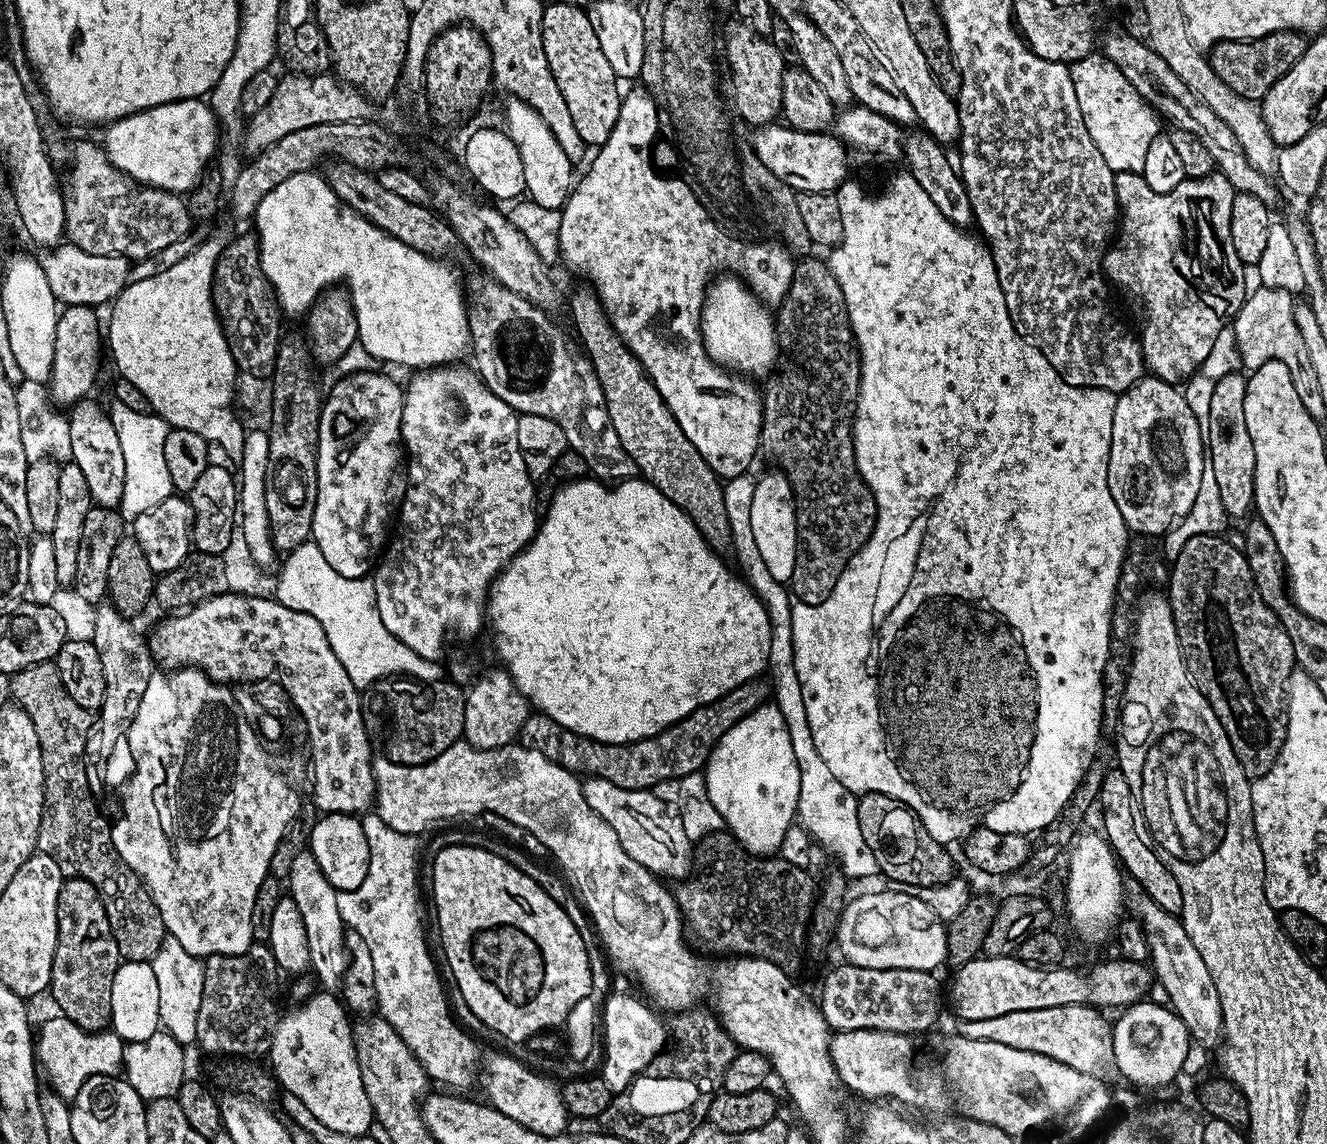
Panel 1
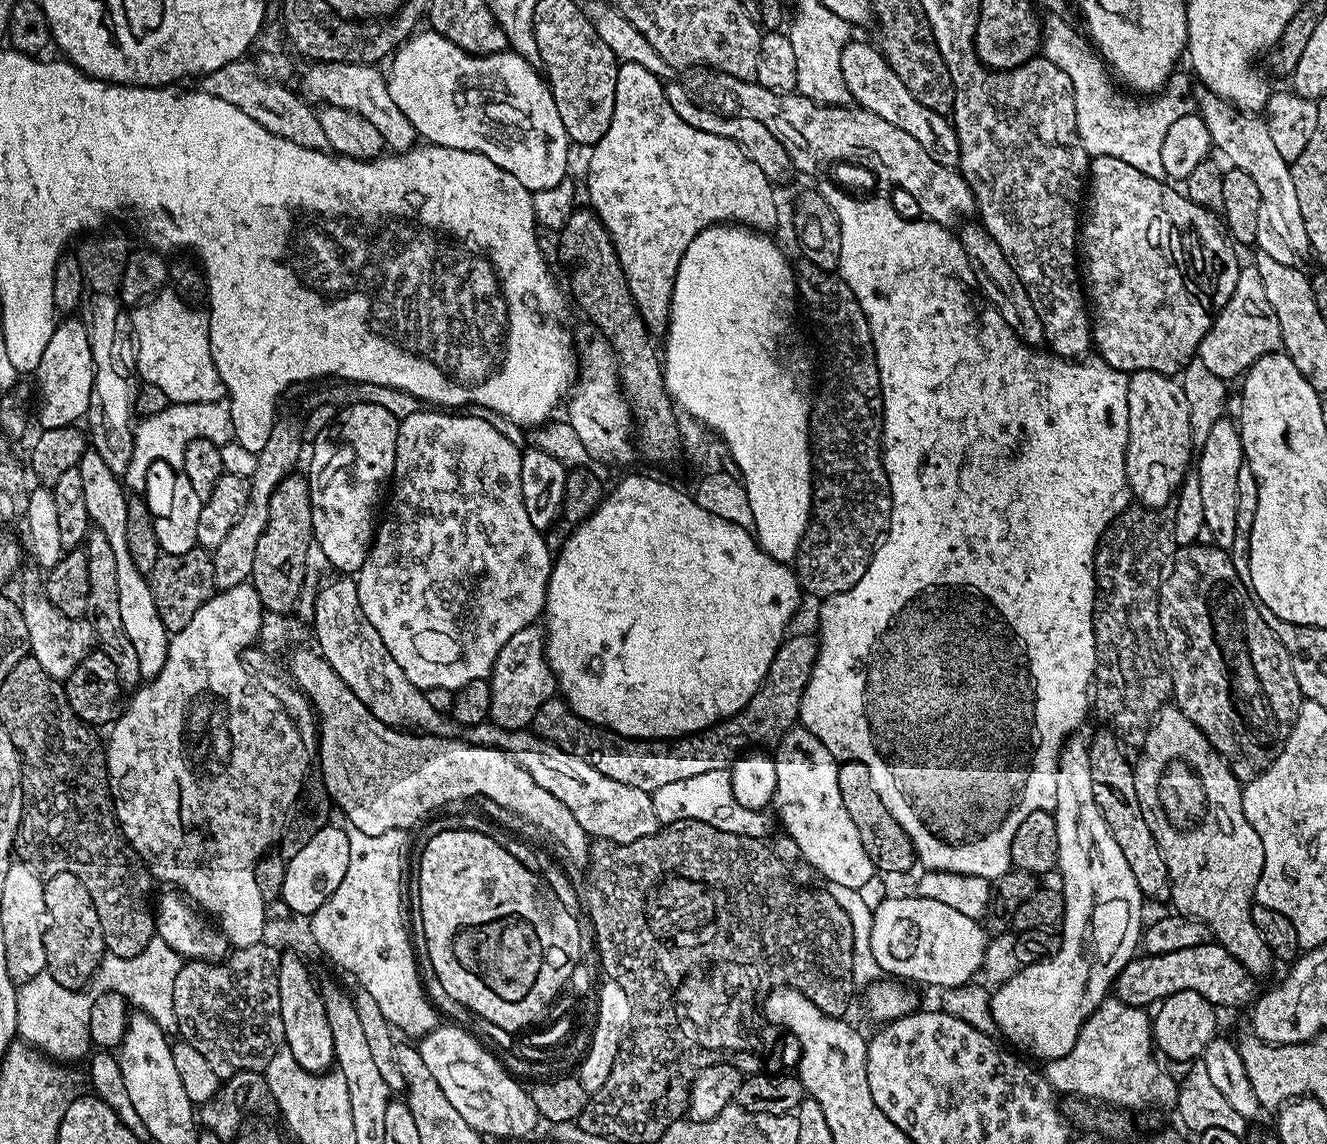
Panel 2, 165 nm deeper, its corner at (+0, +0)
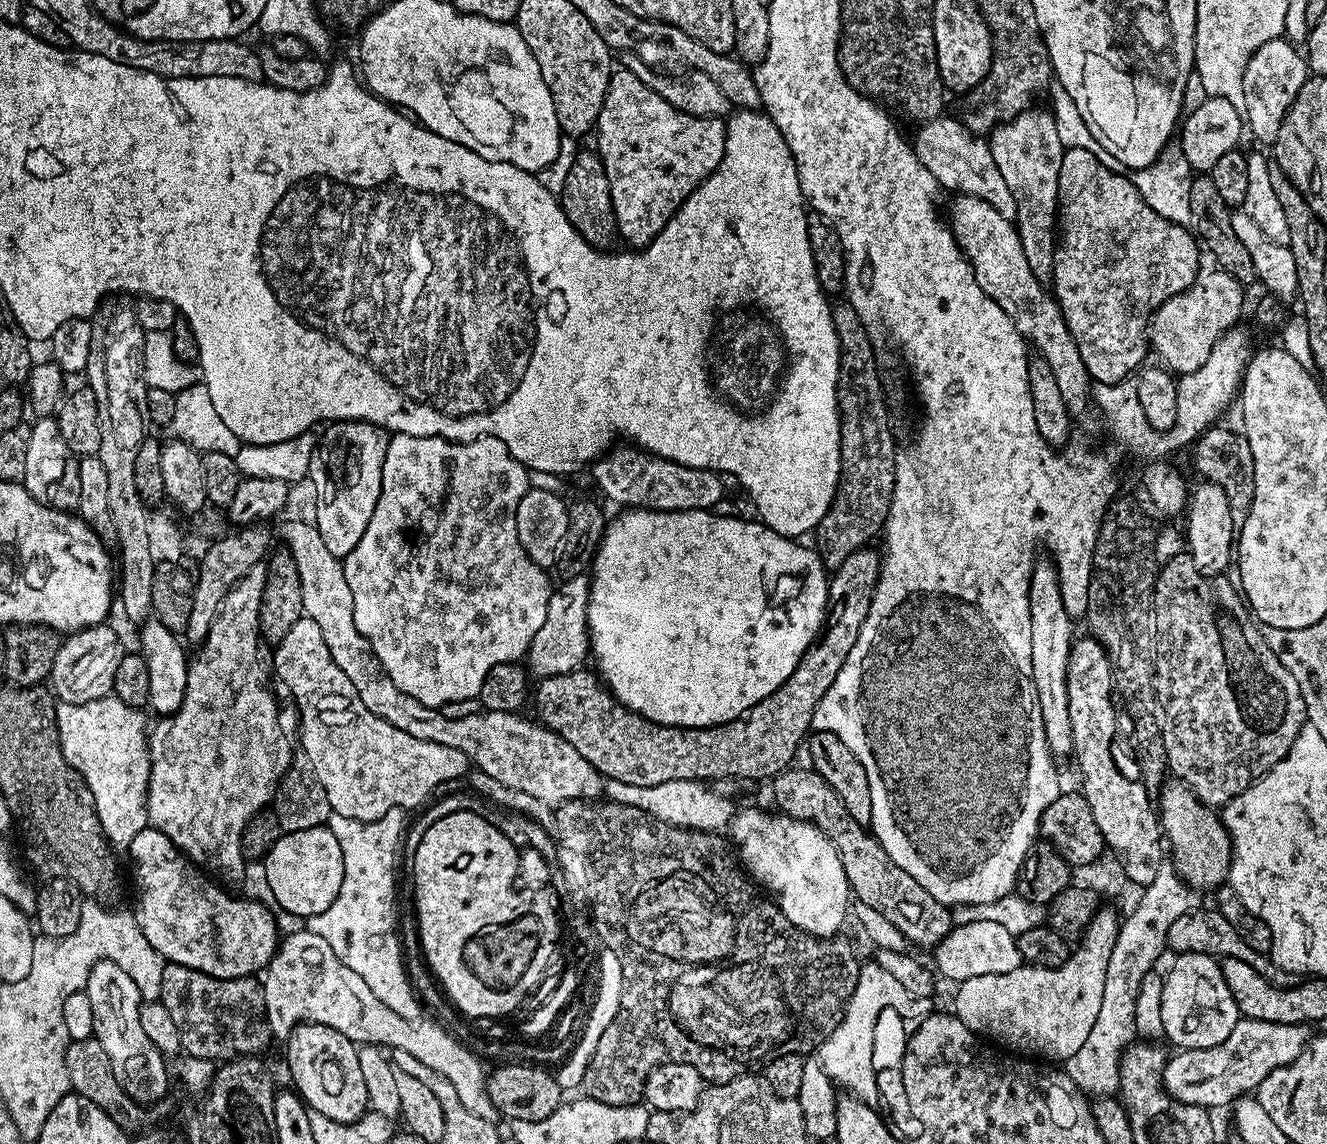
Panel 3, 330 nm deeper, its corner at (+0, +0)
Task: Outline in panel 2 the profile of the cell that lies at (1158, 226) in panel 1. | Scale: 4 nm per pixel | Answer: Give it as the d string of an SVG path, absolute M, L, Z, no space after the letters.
M1093 156L1088 165L1090 177L1090 199L1088 204L1088 217L1083 217L1082 227L1078 232L1078 244L1082 249L1082 256L1088 259L1088 276L1086 272L1086 296L1090 301L1092 325L1092 343L1100 359L1107 362L1114 370L1125 374L1134 372L1157 372L1163 376L1175 377L1188 363L1193 363L1197 355L1202 338L1210 330L1217 312L1221 312L1230 302L1234 294L1234 286L1238 286L1238 274L1242 261L1236 257L1237 249L1230 239L1221 217L1213 209L1198 206L1193 200L1188 199L1183 191L1175 192L1171 183L1150 178L1150 174L1142 174L1142 170L1134 170L1130 162L1122 162L1122 158L1109 156Z

